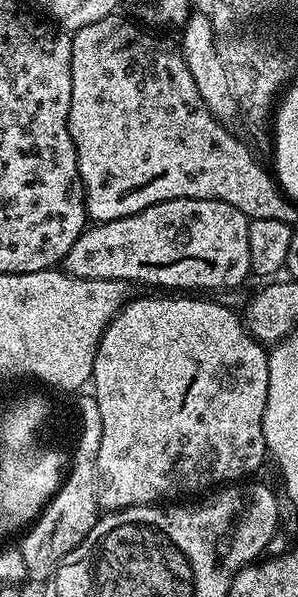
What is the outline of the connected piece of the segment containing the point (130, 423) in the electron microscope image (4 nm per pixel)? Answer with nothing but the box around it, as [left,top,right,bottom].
[91,295,269,511]

